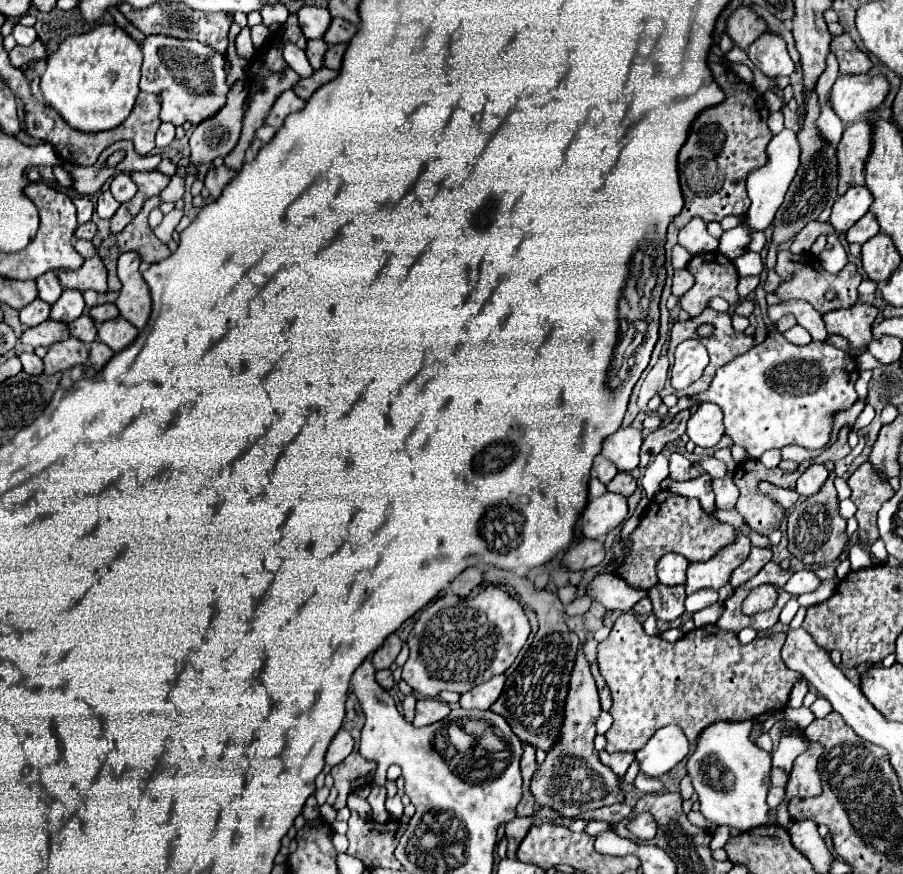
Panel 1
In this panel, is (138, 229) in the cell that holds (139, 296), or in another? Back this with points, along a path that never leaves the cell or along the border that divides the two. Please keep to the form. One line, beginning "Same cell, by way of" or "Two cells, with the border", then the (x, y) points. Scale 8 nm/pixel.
Two cells, with the border (119, 291), (122, 288), (121, 281), (119, 280), (117, 274), (117, 264), (119, 256), (128, 251), (135, 251), (141, 255), (142, 261)

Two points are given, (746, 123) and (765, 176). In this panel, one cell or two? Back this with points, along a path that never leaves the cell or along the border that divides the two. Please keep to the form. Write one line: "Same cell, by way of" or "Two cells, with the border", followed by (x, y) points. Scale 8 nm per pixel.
Two cells, with the border (746, 217), (751, 205), (751, 199), (746, 191), (747, 176), (751, 170), (760, 168), (767, 163), (766, 149), (771, 138), (774, 136)

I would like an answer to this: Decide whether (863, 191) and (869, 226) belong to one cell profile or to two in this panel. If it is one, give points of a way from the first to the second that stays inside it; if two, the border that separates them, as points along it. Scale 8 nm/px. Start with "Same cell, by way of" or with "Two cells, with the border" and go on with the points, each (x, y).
Two cells, with the border (846, 232), (869, 211)

